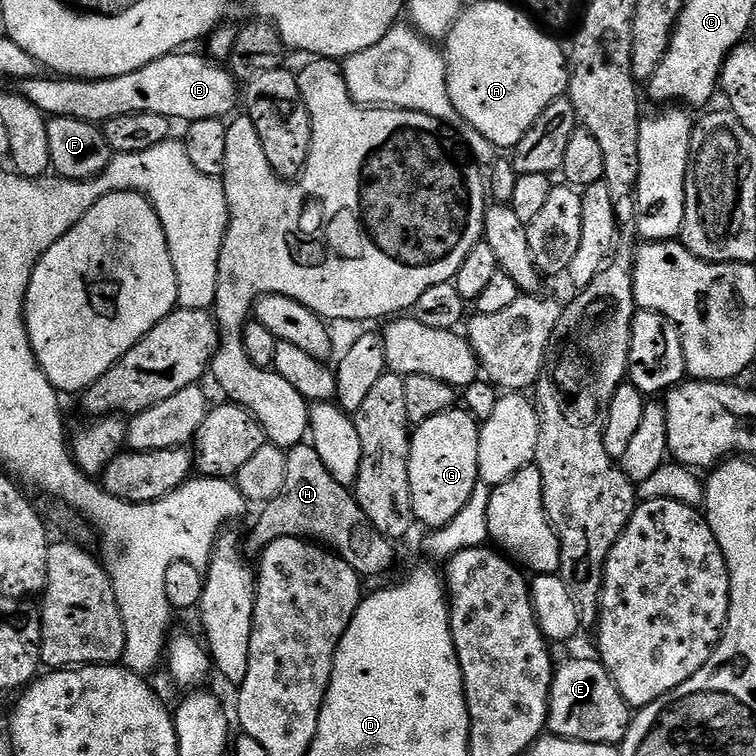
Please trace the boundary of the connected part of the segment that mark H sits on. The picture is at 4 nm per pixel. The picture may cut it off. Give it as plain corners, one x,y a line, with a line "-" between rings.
310,442
287,449
286,482
282,482
279,494
259,512
260,517
252,528
252,544
256,550
267,548
279,536
318,538
323,547
342,557
362,578
382,575
396,560
393,541
374,530
370,518
362,514
355,495
345,485
334,482

